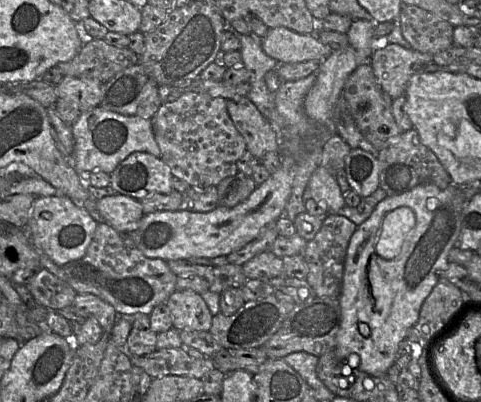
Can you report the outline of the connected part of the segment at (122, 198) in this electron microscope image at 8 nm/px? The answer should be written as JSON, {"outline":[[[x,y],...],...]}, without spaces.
{"outline":[[[120,193],[99,199],[97,209],[105,223],[123,233],[134,233],[144,216],[140,200]]]}

